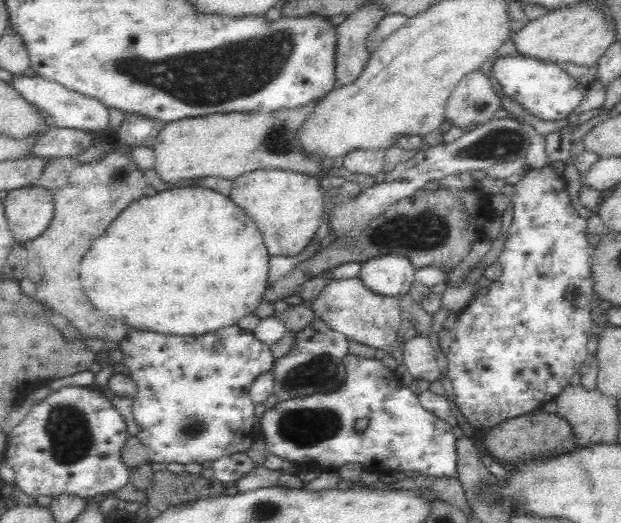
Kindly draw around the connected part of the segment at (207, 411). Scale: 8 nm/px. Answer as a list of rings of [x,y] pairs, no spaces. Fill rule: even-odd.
[[[237,324],[205,335],[187,337],[131,329],[121,341],[120,351],[124,365],[130,371],[129,377],[136,383],[132,409],[138,427],[136,436],[145,446],[150,463],[202,464],[229,453],[243,453],[251,447],[256,436],[251,427],[256,405],[248,389],[276,362],[270,347],[258,341],[252,332],[240,329]]]

